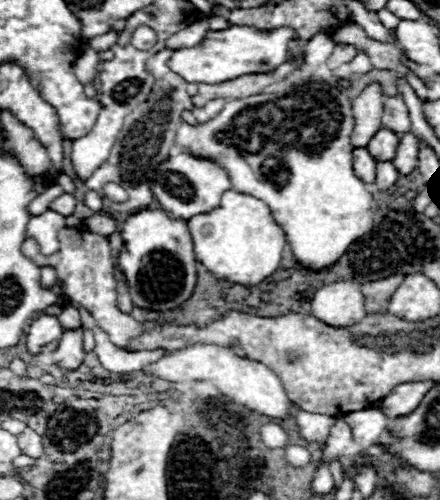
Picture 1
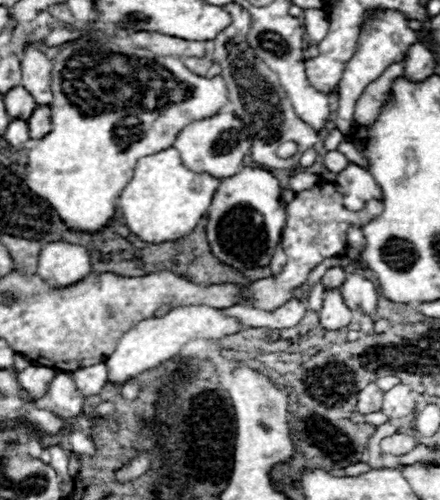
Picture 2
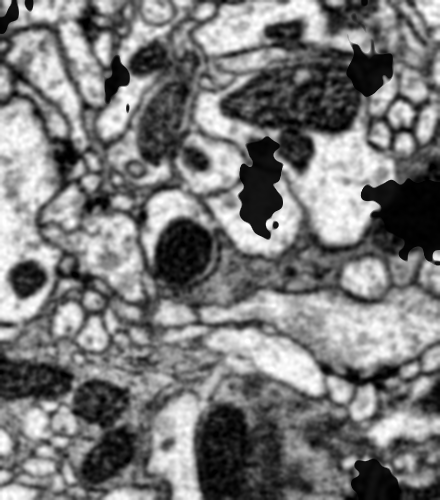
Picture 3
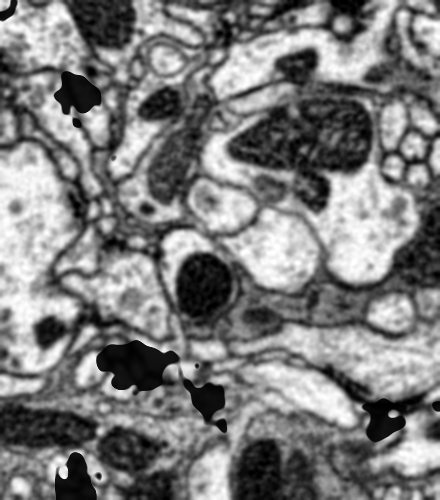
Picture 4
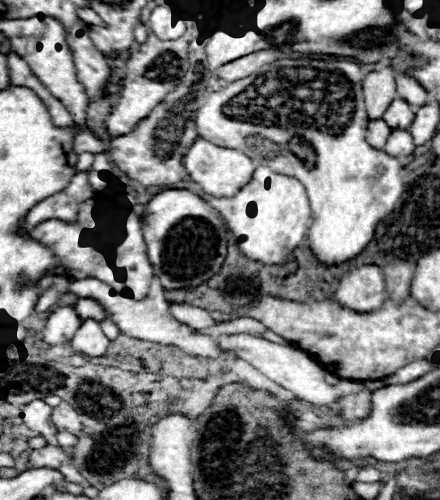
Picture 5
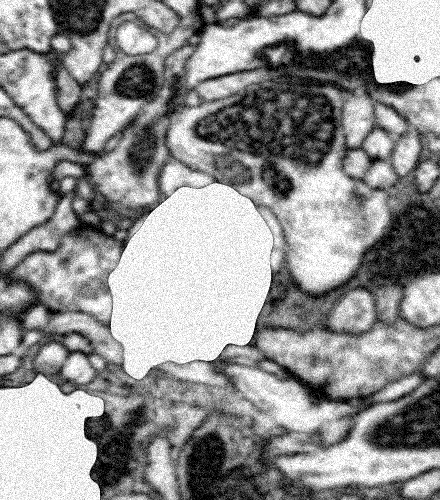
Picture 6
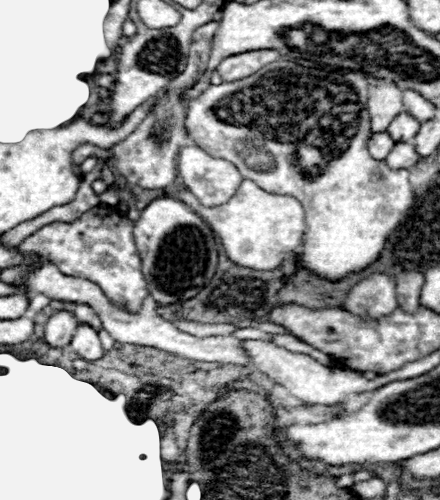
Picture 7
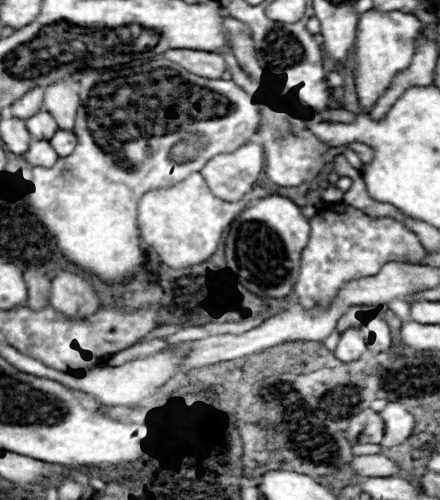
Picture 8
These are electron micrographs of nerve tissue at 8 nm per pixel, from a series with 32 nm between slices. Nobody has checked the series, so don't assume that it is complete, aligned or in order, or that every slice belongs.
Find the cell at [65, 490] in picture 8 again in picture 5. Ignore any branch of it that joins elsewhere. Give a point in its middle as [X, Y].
[369, 492]

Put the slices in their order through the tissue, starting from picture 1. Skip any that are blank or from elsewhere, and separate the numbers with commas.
1, 2, 3, 4, 5, 6, 7, 8

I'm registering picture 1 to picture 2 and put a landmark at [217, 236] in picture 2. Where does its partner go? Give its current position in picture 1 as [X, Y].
[185, 280]

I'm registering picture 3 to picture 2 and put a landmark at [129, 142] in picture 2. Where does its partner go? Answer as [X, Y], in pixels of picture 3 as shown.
[293, 155]

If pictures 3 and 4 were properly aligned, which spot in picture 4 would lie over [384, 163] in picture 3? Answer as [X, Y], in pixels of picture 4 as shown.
[400, 193]

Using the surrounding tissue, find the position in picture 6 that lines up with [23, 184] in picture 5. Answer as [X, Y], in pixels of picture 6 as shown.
[7, 214]

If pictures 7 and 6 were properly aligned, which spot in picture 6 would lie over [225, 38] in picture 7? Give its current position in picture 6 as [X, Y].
[204, 61]

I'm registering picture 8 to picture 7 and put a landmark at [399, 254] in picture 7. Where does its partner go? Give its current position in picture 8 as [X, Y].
[45, 250]

